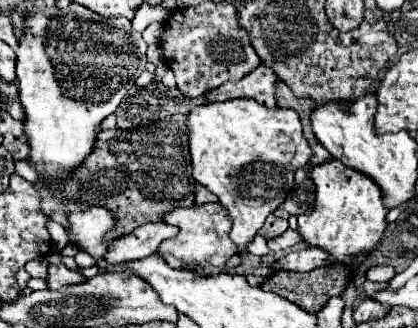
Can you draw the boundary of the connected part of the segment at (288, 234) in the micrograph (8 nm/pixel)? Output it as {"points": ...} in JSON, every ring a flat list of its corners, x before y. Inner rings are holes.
{"points":[[287,229,283,235,267,241,267,245,269,245,271,251,281,251,281,249,293,247,297,243,301,243,301,235,299,235,299,231,293,231,293,229]]}

